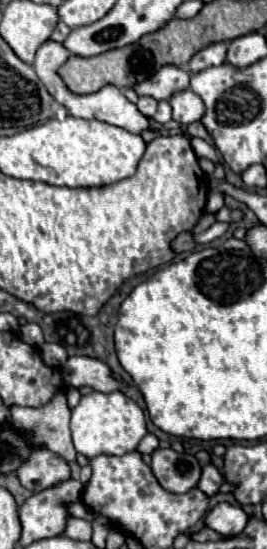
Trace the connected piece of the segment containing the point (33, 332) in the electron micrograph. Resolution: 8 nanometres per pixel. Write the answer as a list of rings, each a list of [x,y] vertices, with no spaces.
[[[26,323],[21,326],[20,337],[29,345],[42,345],[44,343],[42,329],[36,323]]]

